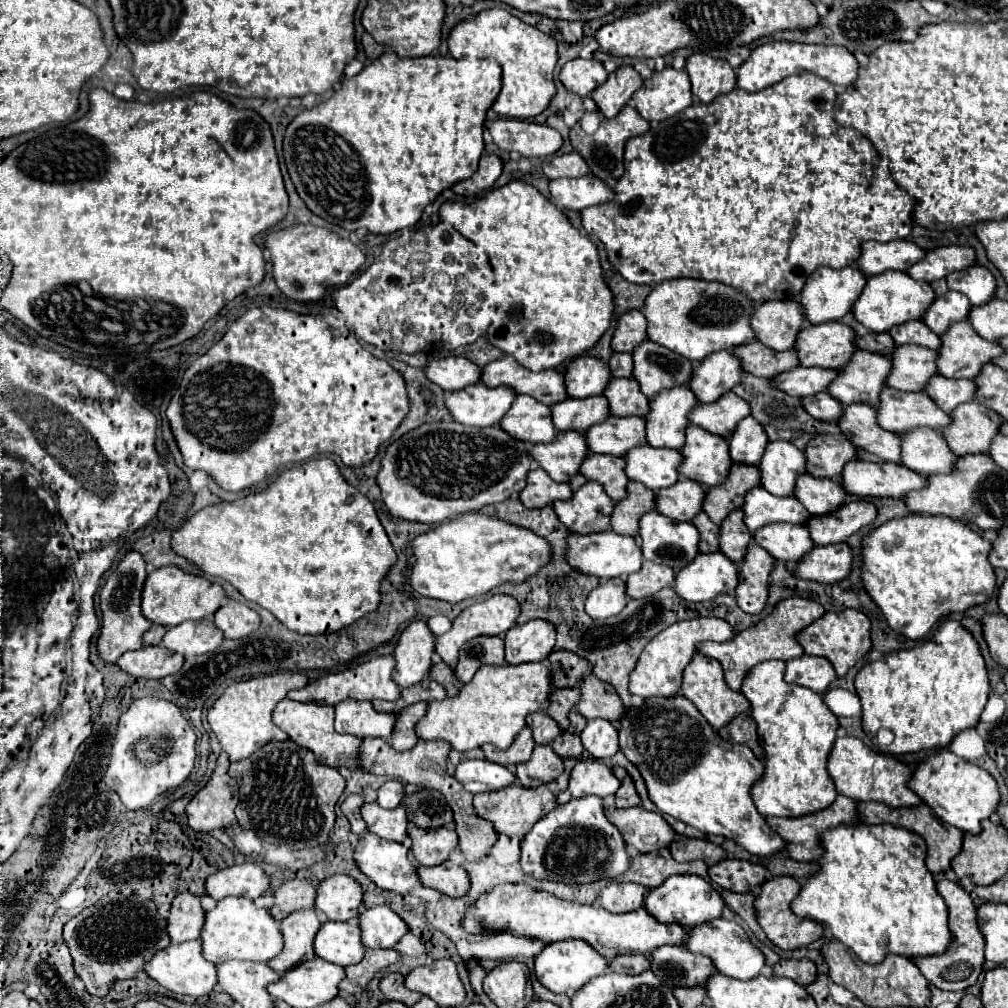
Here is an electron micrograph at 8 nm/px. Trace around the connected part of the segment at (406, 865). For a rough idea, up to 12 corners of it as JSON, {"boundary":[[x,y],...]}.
{"boundary":[[356,837],[354,861],[380,889],[410,893],[422,885],[408,847]]}

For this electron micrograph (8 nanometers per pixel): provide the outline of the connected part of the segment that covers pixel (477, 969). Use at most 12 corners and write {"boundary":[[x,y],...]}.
{"boundary":[[476,961],[470,965],[470,983],[478,993],[480,1003],[490,999],[482,991],[482,979],[486,969],[482,969]]}

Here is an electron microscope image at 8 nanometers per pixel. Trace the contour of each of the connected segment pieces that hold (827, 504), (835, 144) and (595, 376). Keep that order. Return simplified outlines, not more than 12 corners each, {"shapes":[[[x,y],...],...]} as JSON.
{"shapes":[[[796,479],[794,497],[810,515],[842,507],[848,495],[832,479]],[[812,73],[626,143],[630,283],[798,299],[914,201]],[[592,355],[572,359],[564,371],[568,397],[600,395],[612,379]]]}

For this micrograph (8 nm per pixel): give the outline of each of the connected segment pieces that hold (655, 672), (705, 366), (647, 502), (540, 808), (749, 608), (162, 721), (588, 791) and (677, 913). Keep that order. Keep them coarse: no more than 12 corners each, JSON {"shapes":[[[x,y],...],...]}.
{"shapes":[[[716,617],[678,621],[654,635],[630,673],[644,699],[676,695],[700,641],[734,629]],[[716,351],[694,367],[688,389],[714,403],[742,377],[730,351]],[[628,481],[612,511],[612,531],[638,535],[638,519],[654,509],[654,493]],[[546,785],[474,795],[498,835],[520,837],[554,807]],[[750,543],[738,563],[736,603],[744,613],[766,609],[774,557]],[[136,699],[102,781],[132,811],[192,773],[196,733],[174,703]],[[600,761],[570,771],[572,797],[614,795],[620,783]],[[672,875],[644,897],[660,923],[692,927],[722,915],[702,877]]]}

